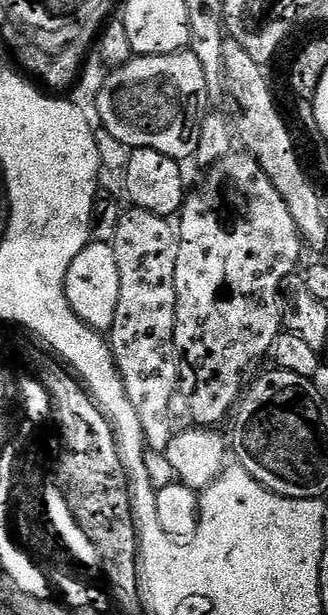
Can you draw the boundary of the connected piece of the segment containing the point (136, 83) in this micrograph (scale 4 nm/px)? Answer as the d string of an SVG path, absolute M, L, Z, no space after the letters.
M191 51L168 53L162 57L134 56L127 64L116 66L97 93L100 128L134 149L159 151L182 163L197 152L201 121L207 116L205 104L211 101L203 66Z

